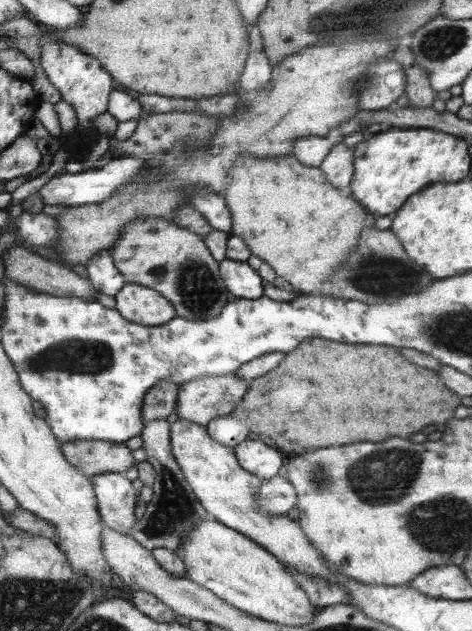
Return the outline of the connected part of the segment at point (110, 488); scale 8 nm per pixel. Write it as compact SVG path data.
M125 471L98 474L91 478L91 484L99 502L103 526L131 535L132 527L138 520L134 512L138 493L132 485L133 481L125 475Z

